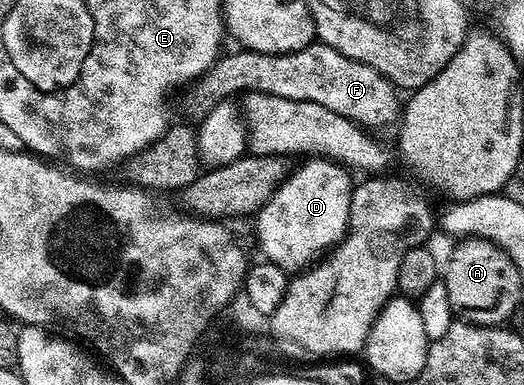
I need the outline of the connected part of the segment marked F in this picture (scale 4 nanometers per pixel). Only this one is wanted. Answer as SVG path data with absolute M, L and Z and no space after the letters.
M314 42L302 50L284 52L280 56L251 50L236 50L233 56L221 55L191 88L192 104L200 114L227 101L234 92L265 92L278 98L318 102L318 106L342 114L342 118L353 120L365 130L376 130L372 128L380 128L383 124L395 125L402 112L402 100L396 97L398 89L395 84L378 74L378 70L354 58L346 58L346 54L323 42Z

